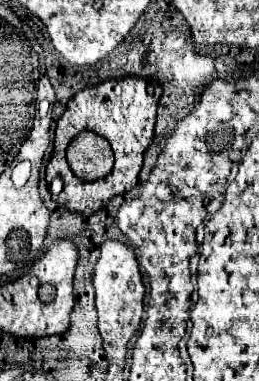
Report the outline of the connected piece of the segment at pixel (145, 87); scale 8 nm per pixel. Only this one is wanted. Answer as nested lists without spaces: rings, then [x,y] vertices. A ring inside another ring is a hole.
[[[123,77],[123,79],[109,79],[95,87],[87,87],[67,103],[67,109],[59,121],[71,121],[71,127],[65,123],[59,123],[55,133],[69,135],[73,139],[81,131],[93,131],[105,137],[115,153],[115,167],[101,181],[83,183],[71,173],[71,211],[73,213],[93,215],[99,209],[103,209],[111,197],[131,191],[137,185],[135,171],[141,171],[143,153],[153,139],[155,111],[157,111],[159,97],[161,97],[161,87],[155,81],[139,79],[139,77]]]

